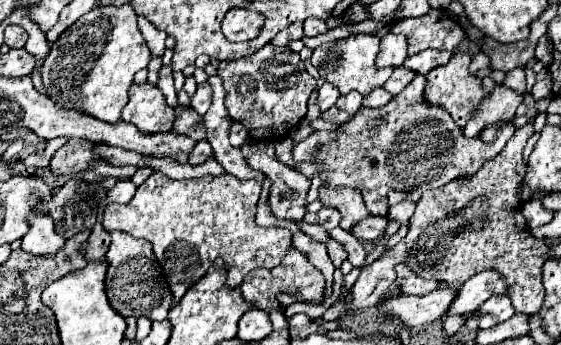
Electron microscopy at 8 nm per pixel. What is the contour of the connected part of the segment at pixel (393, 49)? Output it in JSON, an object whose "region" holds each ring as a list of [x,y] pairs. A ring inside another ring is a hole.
{"region":[[[386,34],[380,40],[380,52],[376,56],[376,66],[402,66],[404,60],[408,58],[406,54],[406,36],[402,34]]]}

